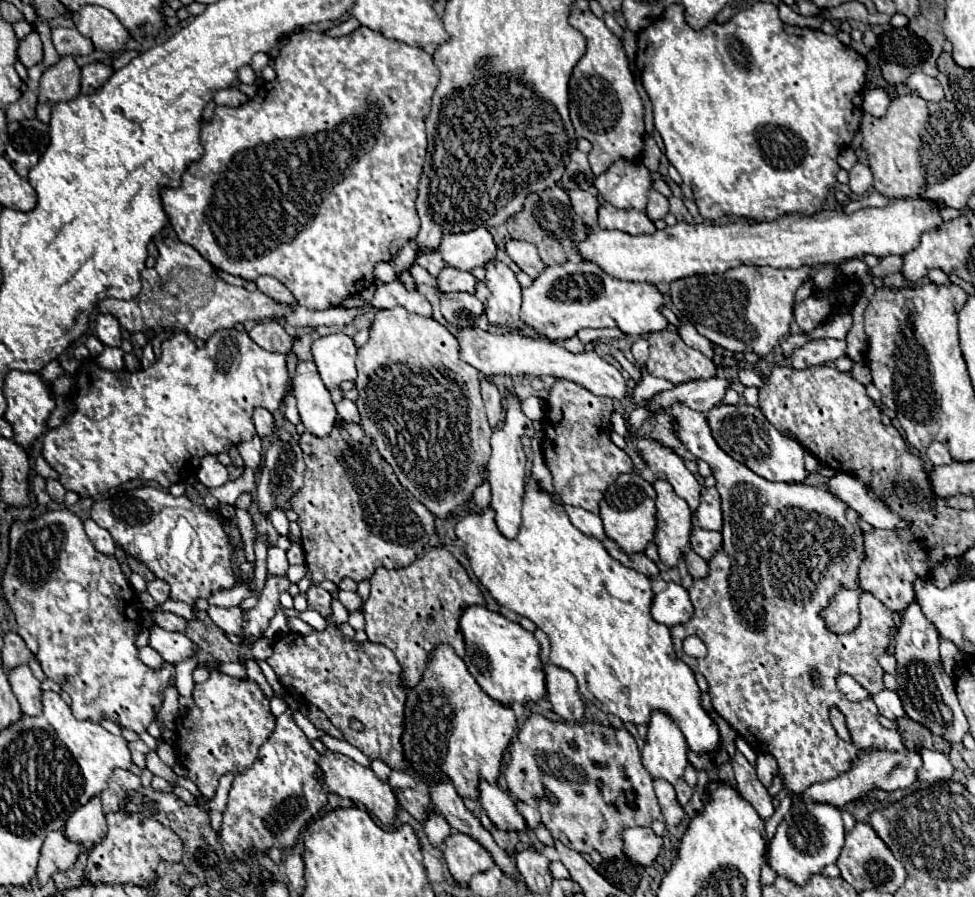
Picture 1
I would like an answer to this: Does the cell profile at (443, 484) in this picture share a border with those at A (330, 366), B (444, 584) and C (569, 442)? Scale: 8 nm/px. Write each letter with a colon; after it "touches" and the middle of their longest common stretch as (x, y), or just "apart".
A: touches (355, 365)
B: apart
C: apart

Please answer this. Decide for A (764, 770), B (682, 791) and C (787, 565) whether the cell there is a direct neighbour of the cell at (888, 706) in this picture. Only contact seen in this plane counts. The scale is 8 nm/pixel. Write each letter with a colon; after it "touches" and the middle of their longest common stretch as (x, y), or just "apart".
A: apart
B: apart
C: touches (874, 702)

